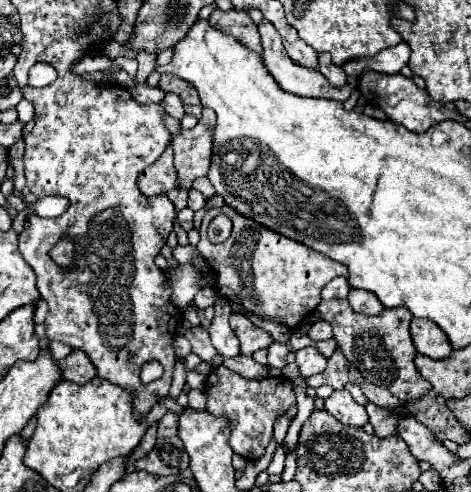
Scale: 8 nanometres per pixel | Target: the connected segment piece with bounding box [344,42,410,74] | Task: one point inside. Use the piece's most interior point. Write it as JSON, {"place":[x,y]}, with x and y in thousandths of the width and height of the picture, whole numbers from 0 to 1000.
{"place":[828,124]}

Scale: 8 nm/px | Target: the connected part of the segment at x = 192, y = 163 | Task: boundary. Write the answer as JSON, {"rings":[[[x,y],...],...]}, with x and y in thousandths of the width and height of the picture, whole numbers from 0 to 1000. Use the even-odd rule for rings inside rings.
{"rings":[[[431,220],[420,252],[408,264],[365,276],[369,333],[382,358],[382,382],[408,382],[408,370],[442,354],[450,321],[450,264],[459,256],[459,232],[448,220]]]}

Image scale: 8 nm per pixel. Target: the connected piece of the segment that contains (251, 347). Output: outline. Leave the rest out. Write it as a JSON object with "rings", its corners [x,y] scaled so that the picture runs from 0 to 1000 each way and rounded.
{"rings":[[[514,634],[488,638],[488,663],[510,691],[510,720],[518,724],[535,724],[544,711],[569,707],[577,699],[577,683],[565,671],[539,663],[531,646],[518,642]]]}

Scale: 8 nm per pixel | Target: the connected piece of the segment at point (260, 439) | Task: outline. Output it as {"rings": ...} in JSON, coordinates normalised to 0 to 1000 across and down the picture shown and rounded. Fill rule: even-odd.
{"rings":[[[463,744],[442,760],[437,801],[442,801],[437,829],[450,841],[476,841],[488,850],[493,870],[488,907],[501,923],[518,927],[522,935],[548,935],[544,927],[561,923],[569,898],[577,894],[582,854],[628,817],[616,770],[594,764],[531,772],[505,756],[484,752],[480,744]]]}

